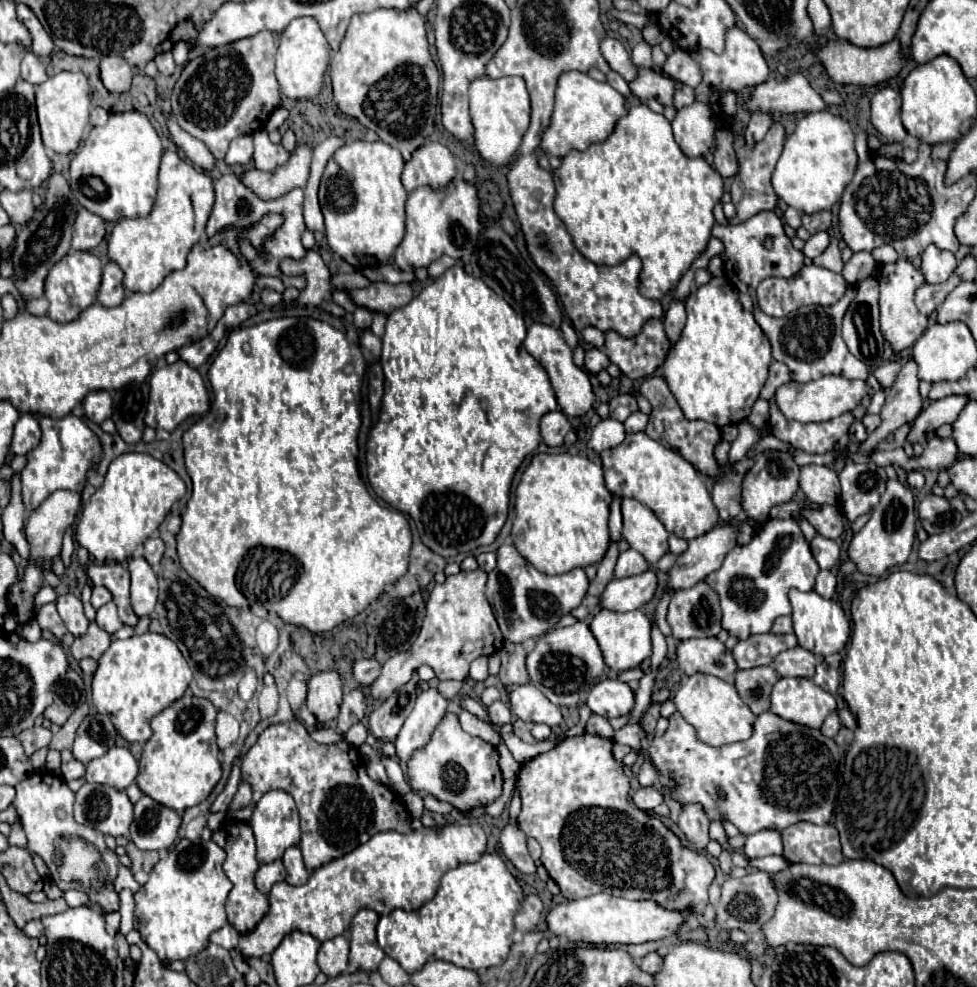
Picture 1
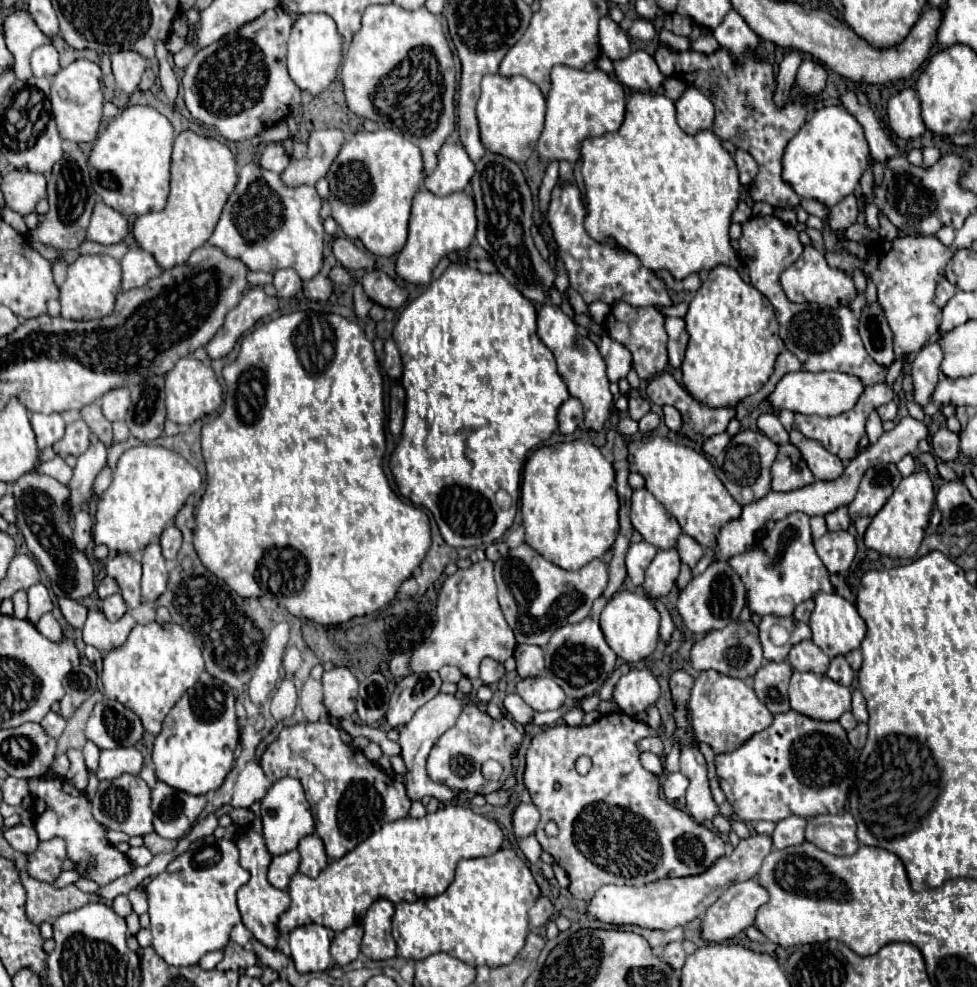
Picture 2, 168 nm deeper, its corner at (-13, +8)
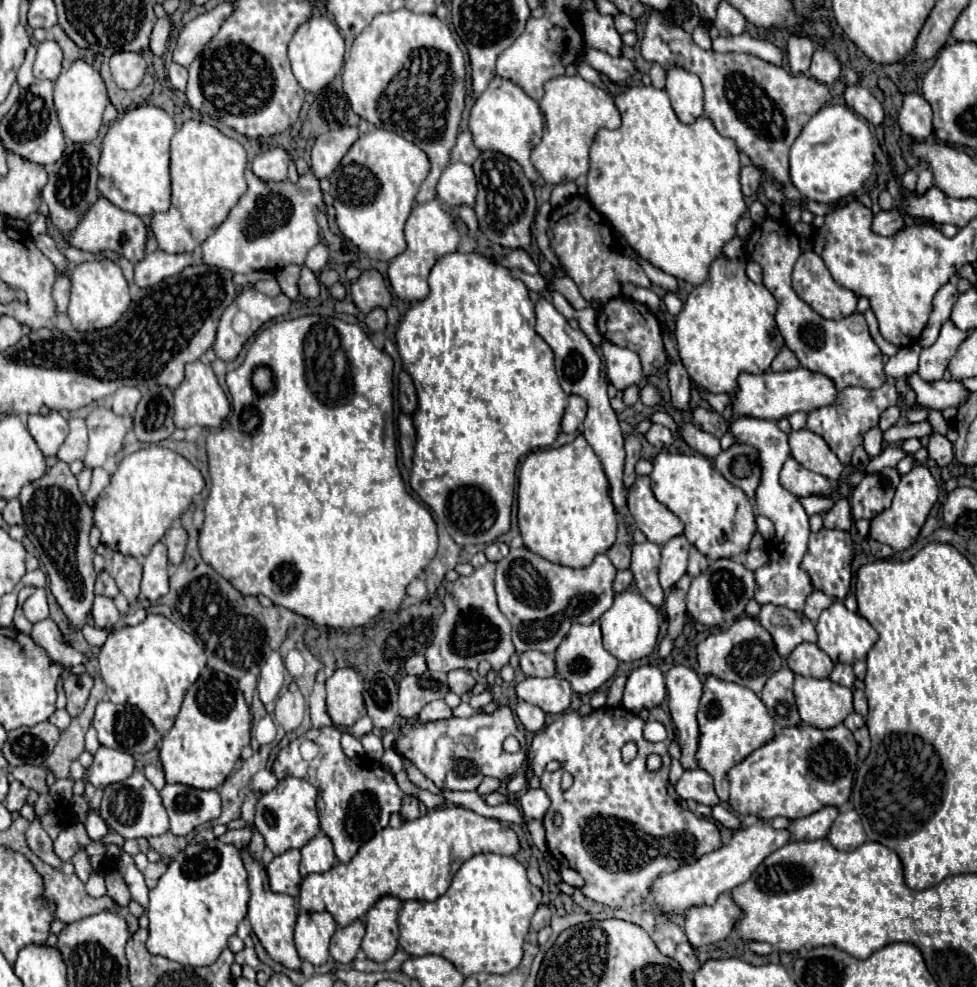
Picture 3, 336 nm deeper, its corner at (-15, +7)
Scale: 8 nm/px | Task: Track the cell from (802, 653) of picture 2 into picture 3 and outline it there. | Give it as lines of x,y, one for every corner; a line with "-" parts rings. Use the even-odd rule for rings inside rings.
802,642
800,646
796,646
786,662
794,674
812,678
828,678
834,668
834,662
816,644
810,642

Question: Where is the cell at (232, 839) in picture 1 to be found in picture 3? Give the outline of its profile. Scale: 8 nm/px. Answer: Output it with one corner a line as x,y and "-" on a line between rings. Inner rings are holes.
248,848
242,850
242,860
244,860
244,866
248,870
248,886
250,886
250,902
248,902
246,918
248,918
254,934
258,936
260,944
264,946
264,950
270,954
270,958
274,962
284,964
286,968
292,968
292,970
300,970
302,962
298,958
298,952
296,952
294,940
292,940
294,924
296,924
296,918
298,918
294,898
288,896
288,894
276,894
276,892
270,890
264,864
260,860
256,860

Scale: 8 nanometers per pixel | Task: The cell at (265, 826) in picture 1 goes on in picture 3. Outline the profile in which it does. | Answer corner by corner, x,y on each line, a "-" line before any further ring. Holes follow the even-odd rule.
282,778
278,786
264,796
260,796
256,804
256,820
254,826
266,840
266,846
276,854
284,854
290,848
302,848
310,838
316,836
320,830
318,812
316,812
316,788
300,778

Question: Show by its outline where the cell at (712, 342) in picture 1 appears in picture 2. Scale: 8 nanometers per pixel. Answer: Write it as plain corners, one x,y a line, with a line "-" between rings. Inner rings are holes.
718,265
702,279
700,289
694,293
688,311
684,315
688,347
682,363
682,381
688,393
706,403
708,407
736,407
740,399
756,393
772,375
774,361
784,349
784,343
778,335
778,321
774,315
772,303
750,283
744,283
736,269
728,265

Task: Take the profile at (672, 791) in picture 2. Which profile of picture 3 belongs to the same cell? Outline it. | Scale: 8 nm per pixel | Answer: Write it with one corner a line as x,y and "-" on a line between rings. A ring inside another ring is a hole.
686,770
676,782
676,794
682,800
696,800
698,804
718,806
720,800
712,786
712,776
704,770

